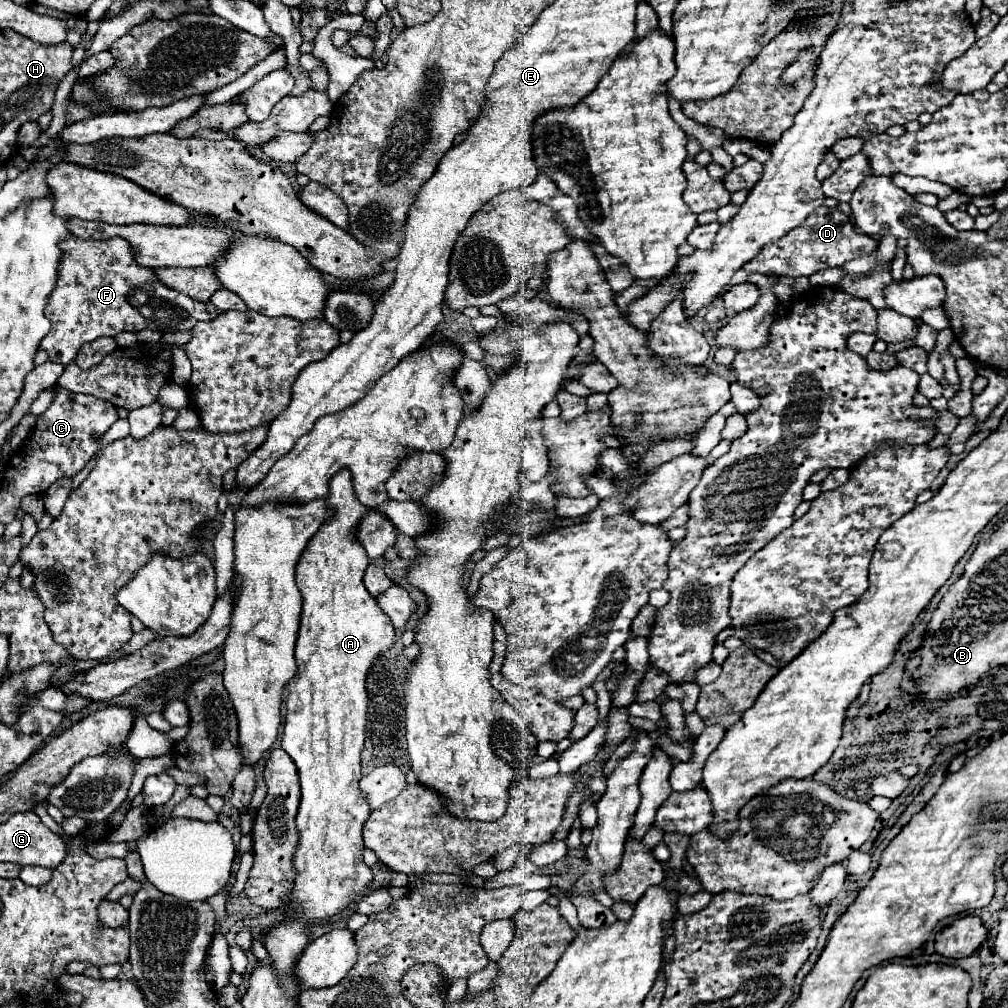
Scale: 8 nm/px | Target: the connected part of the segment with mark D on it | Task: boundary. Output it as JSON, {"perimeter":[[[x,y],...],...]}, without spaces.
{"perimeter":[[[819,207],[807,217],[803,225],[791,229],[779,241],[765,245],[757,257],[753,257],[747,265],[743,265],[743,269],[751,273],[753,271],[775,273],[783,277],[801,277],[801,275],[809,277],[817,271],[841,267],[847,261],[869,255],[875,251],[875,247],[877,247],[877,239],[859,233],[851,223],[851,219],[843,215],[837,207]]]}

